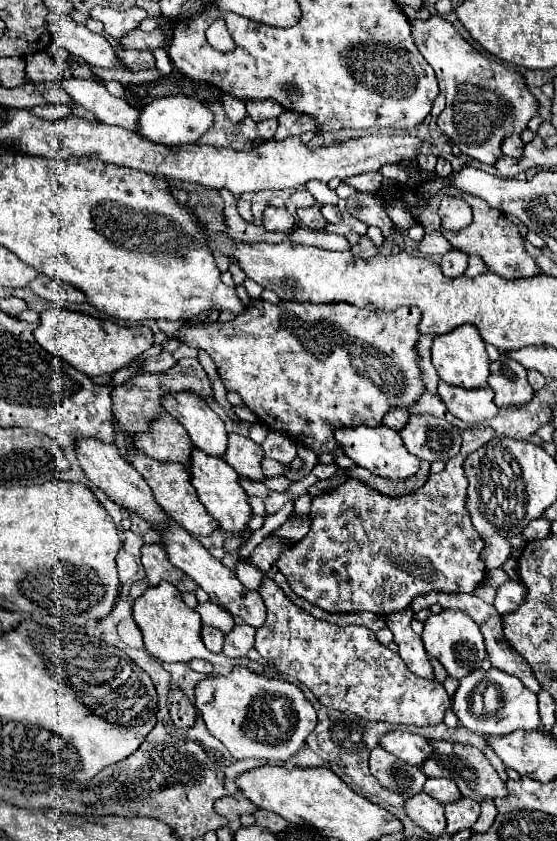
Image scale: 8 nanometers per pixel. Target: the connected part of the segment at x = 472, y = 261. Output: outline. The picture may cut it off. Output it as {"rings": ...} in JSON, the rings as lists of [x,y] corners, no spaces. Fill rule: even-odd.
{"rings":[[[471,255],[471,257],[469,257],[469,267],[467,267],[465,275],[467,275],[467,277],[477,277],[477,275],[481,275],[485,269],[487,269],[485,263],[483,263],[477,255]]]}

